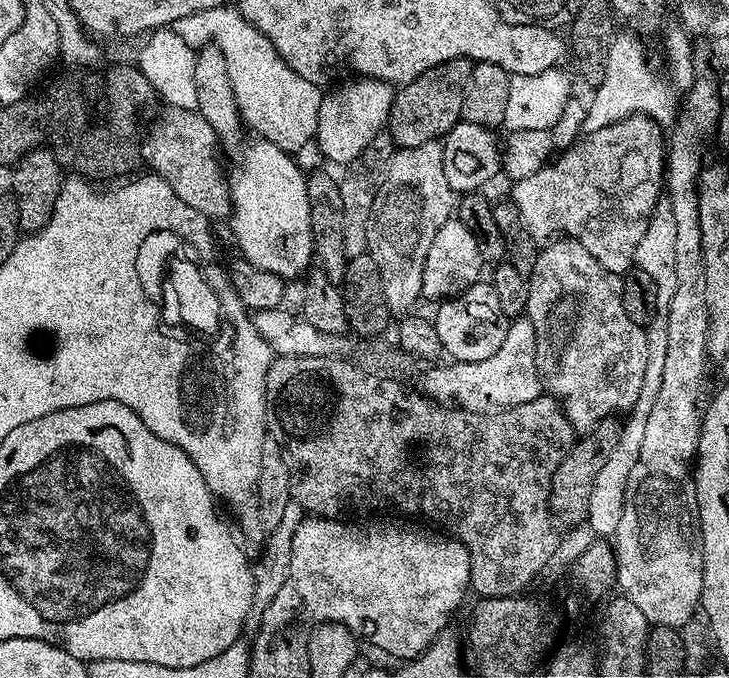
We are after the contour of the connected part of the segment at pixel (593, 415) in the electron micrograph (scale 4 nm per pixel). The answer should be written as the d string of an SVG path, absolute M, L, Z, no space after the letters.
M556 238L545 243L539 249L538 255L531 265L532 272L528 276L528 311L526 318L534 326L536 335L536 369L540 371L540 379L547 395L559 400L564 407L564 417L572 423L577 430L593 428L598 422L602 422L607 416L627 414L638 402L638 394L642 394L642 381L650 375L648 368L648 336L641 325L630 322L626 310L622 306L623 279L615 272L608 272L578 241L571 238Z

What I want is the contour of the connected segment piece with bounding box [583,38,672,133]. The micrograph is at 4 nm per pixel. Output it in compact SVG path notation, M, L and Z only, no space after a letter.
M617 39L608 55L608 63L603 65L604 81L596 88L592 102L587 105L583 131L602 130L614 122L628 116L646 116L649 120L665 122L672 116L672 100L668 97L668 88L648 69L648 60L644 57L644 48L636 40Z

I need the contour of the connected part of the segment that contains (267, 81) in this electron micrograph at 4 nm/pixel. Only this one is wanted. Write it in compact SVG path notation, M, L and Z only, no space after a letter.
M239 7L212 8L206 14L206 20L207 39L216 44L218 50L222 50L222 58L226 58L226 70L241 121L247 127L249 124L259 139L267 140L275 148L283 149L288 154L296 154L307 140L311 141L316 135L321 89L306 82L306 78L294 76L278 50L274 50L270 38L266 38L261 32L255 33L256 41L252 44L251 38L244 33L253 31L252 24L246 22Z

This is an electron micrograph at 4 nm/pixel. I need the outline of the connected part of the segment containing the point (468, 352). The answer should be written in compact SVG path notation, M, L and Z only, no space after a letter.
M473 286L443 301L434 315L438 342L447 355L452 355L449 357L453 361L482 362L482 358L490 358L506 338L510 320L502 314L502 306L498 306L498 294L487 287L480 287Z

